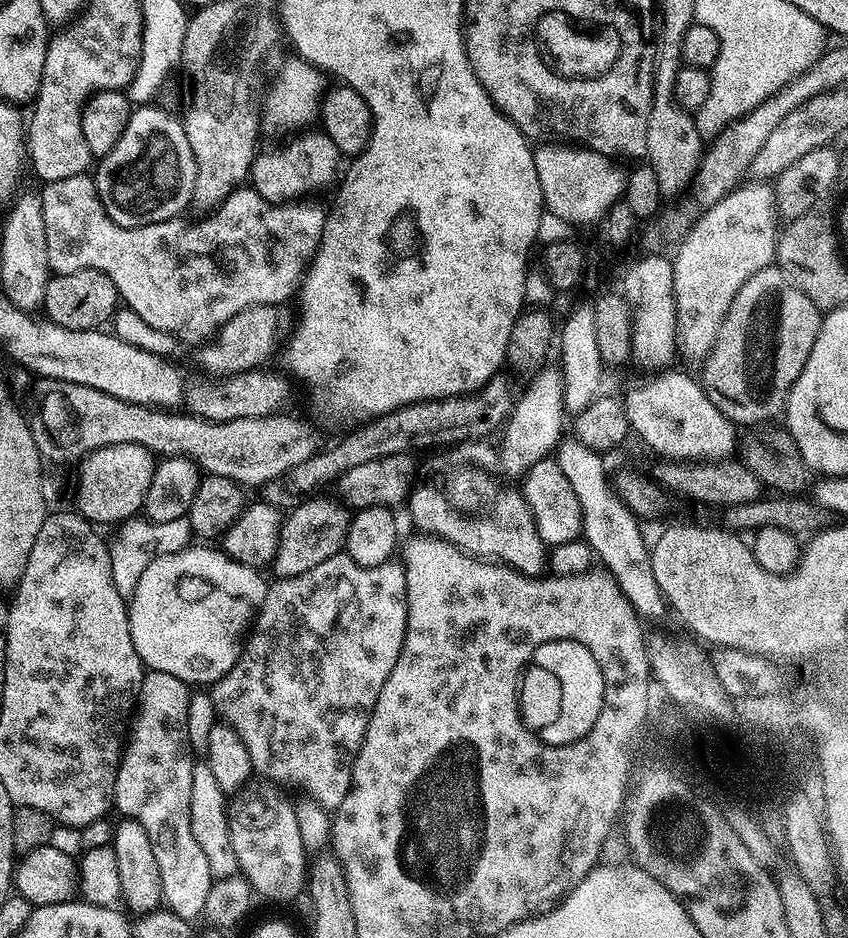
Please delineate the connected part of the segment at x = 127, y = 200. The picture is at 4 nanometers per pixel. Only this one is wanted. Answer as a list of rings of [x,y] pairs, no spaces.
[[[137,107],[130,122],[126,122],[126,130],[122,130],[122,138],[114,142],[114,150],[99,157],[94,168],[98,198],[112,221],[124,228],[177,219],[183,213],[180,211],[193,203],[194,150],[190,150],[190,142],[186,142],[183,123],[156,107]]]

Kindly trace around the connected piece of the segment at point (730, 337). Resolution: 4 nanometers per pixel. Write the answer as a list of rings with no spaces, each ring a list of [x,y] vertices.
[[[779,266],[758,270],[758,274],[750,277],[734,298],[712,353],[703,363],[702,383],[710,402],[714,402],[721,414],[737,426],[755,426],[775,421],[776,415],[785,411],[794,382],[798,374],[802,374],[806,358],[810,358],[810,350],[814,350],[814,338],[818,338],[821,319],[821,309],[816,308],[814,302],[810,302],[810,298],[798,290],[798,286],[788,281]]]

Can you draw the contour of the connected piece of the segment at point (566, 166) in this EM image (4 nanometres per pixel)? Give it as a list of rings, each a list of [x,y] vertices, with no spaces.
[[[548,142],[535,149],[538,182],[542,182],[544,206],[568,224],[592,224],[603,221],[610,206],[624,194],[625,173],[615,159],[603,156],[583,146],[565,146]]]

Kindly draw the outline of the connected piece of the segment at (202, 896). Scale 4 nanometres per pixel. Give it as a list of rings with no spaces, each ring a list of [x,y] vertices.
[[[151,670],[145,671],[144,677],[142,678],[142,690],[140,691],[140,697],[136,699],[136,711],[130,721],[130,731],[126,736],[126,743],[124,746],[124,753],[120,755],[120,765],[118,766],[118,778],[114,782],[114,808],[115,811],[120,811],[119,814],[123,819],[126,820],[136,820],[142,826],[142,830],[146,830],[146,835],[150,838],[150,846],[154,850],[154,859],[158,862],[158,875],[162,877],[162,894],[164,895],[163,903],[166,905],[167,911],[173,912],[174,914],[178,914],[178,918],[182,918],[183,920],[187,920],[189,922],[195,921],[195,916],[198,918],[204,916],[204,907],[206,906],[206,898],[210,895],[210,886],[213,882],[213,876],[210,874],[210,866],[206,863],[206,853],[203,852],[202,846],[198,846],[198,841],[194,838],[194,830],[190,826],[190,790],[194,786],[194,751],[190,744],[190,737],[187,733],[187,711],[190,705],[190,698],[192,696],[192,692],[190,691],[189,685],[183,684],[181,680],[178,678],[174,678],[174,674],[162,674],[161,672],[153,672]]]

